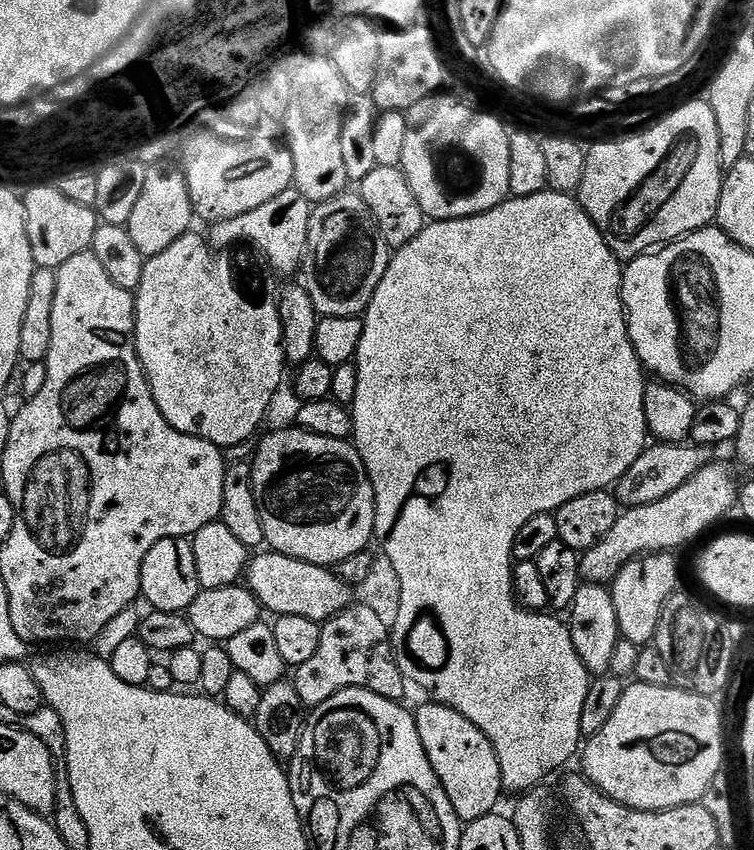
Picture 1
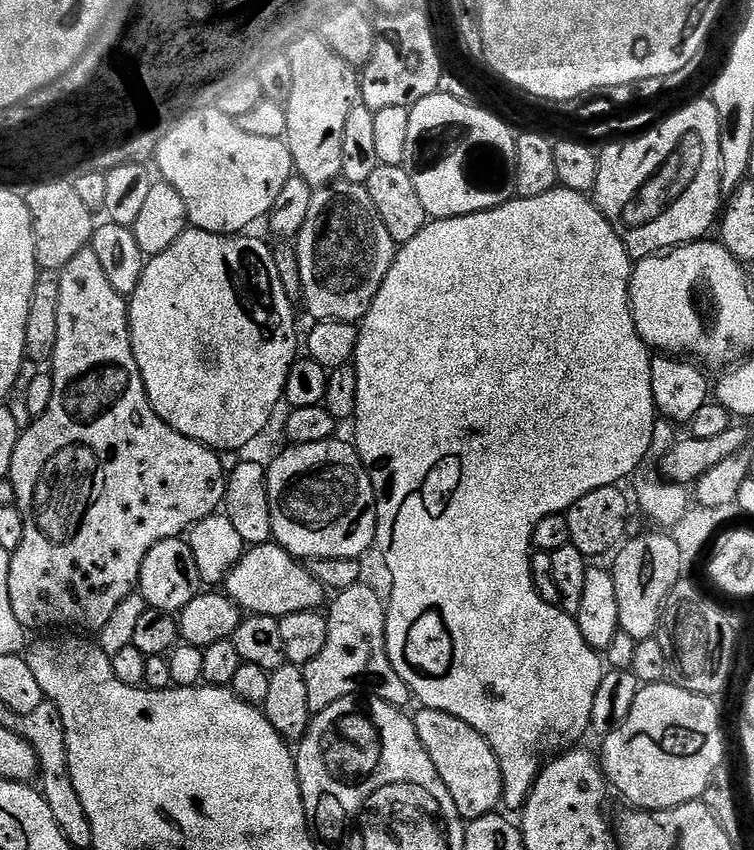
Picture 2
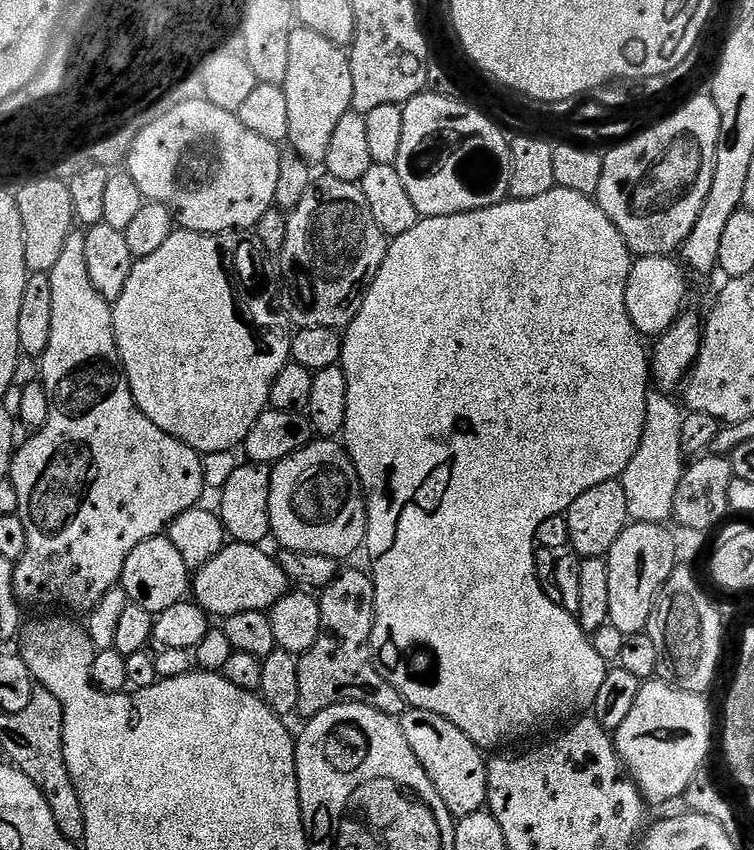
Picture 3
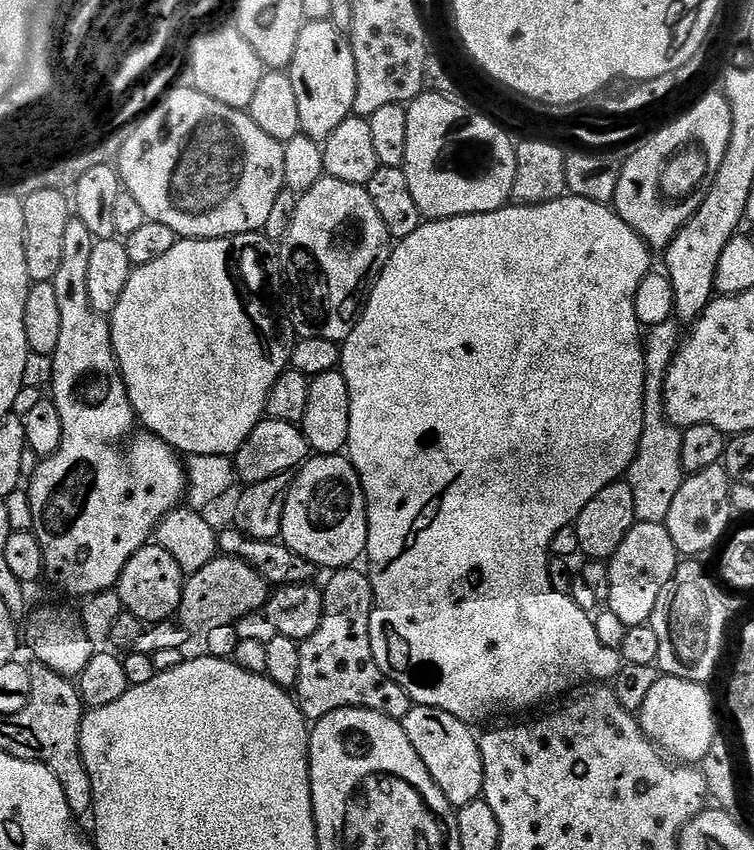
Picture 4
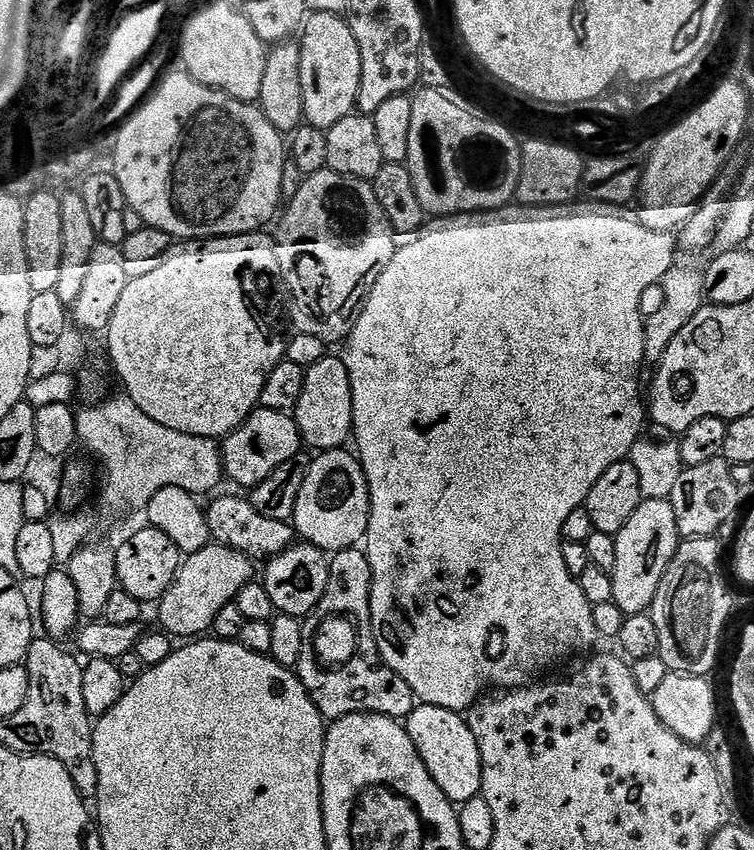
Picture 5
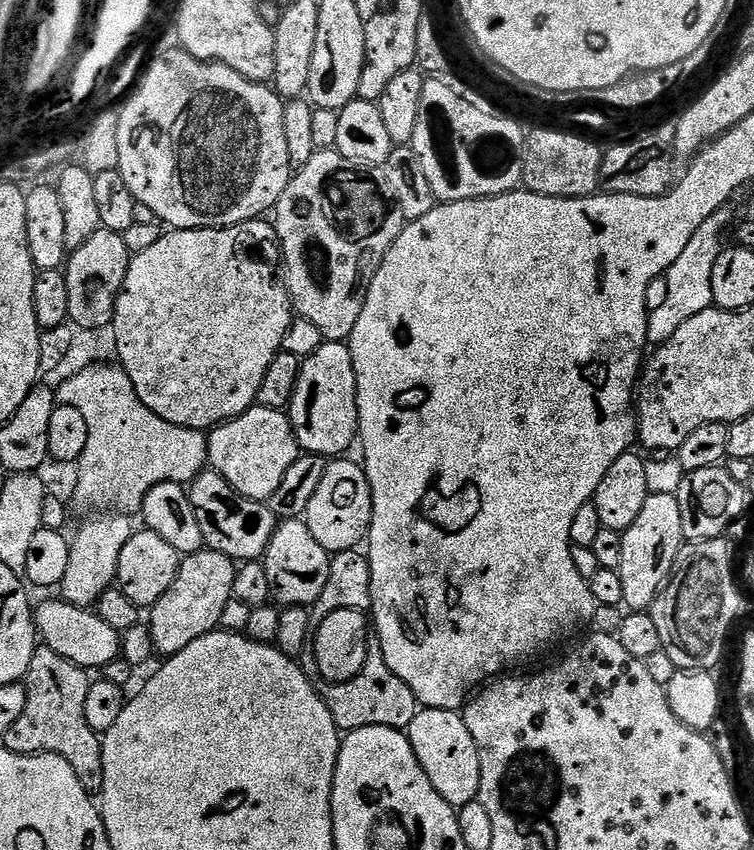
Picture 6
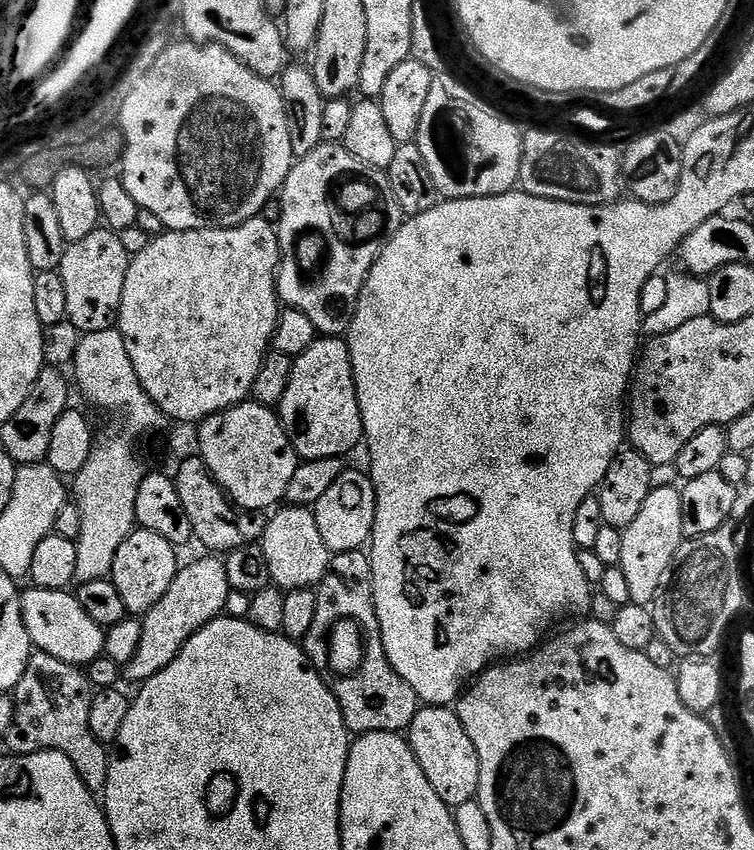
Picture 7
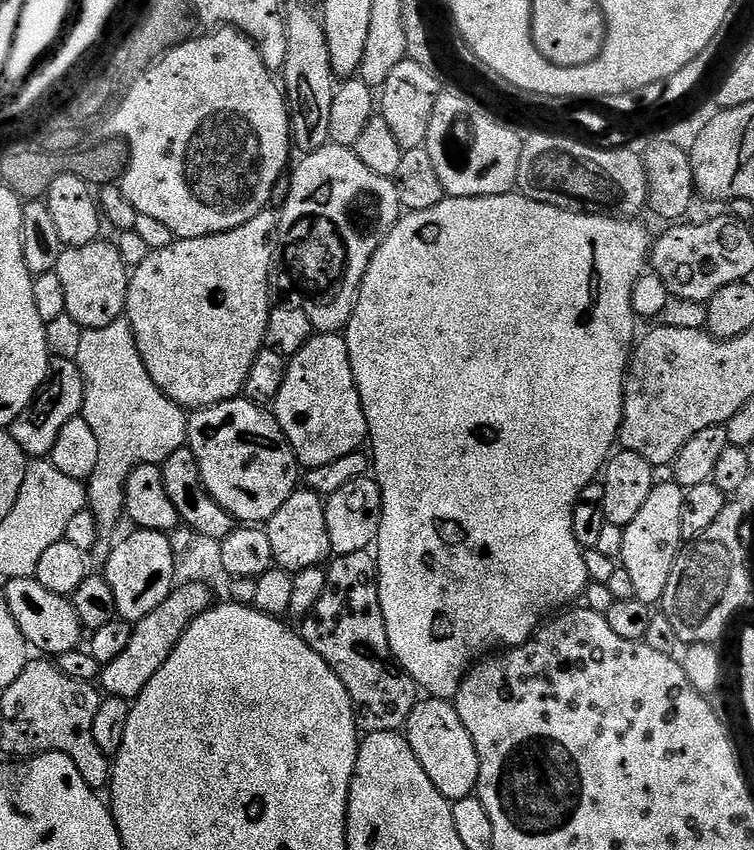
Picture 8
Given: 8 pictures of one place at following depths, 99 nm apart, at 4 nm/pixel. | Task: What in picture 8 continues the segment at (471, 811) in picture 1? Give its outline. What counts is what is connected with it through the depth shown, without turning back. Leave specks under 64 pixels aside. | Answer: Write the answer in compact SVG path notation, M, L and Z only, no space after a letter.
M435 698L421 699L410 714L406 725L406 735L418 762L422 762L422 770L426 770L426 774L430 774L430 782L434 782L436 789L447 800L455 802L475 793L480 769L480 755L478 750L474 750L474 742L470 738L466 726L462 726L462 718L458 718L455 703Z

